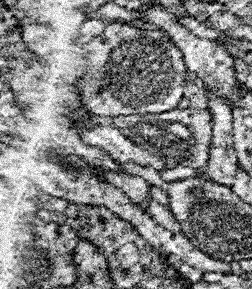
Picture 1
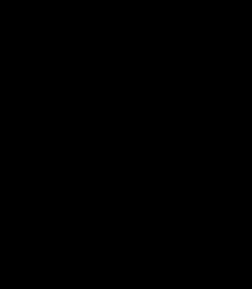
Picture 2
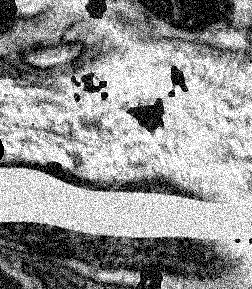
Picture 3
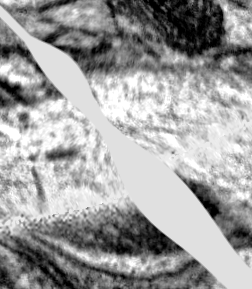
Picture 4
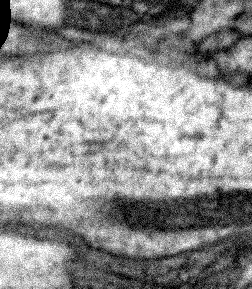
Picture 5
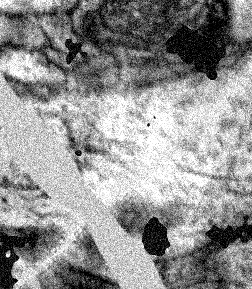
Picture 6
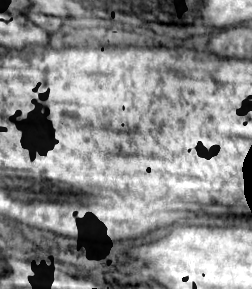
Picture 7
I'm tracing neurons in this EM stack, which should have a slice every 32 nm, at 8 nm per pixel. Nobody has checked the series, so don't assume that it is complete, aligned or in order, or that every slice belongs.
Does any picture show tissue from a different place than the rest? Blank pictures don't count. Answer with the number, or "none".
1

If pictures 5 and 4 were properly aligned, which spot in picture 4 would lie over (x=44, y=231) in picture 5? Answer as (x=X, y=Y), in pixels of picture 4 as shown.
(x=246, y=231)

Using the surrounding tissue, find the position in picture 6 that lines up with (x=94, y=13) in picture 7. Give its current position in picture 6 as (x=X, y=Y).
(x=96, y=51)

